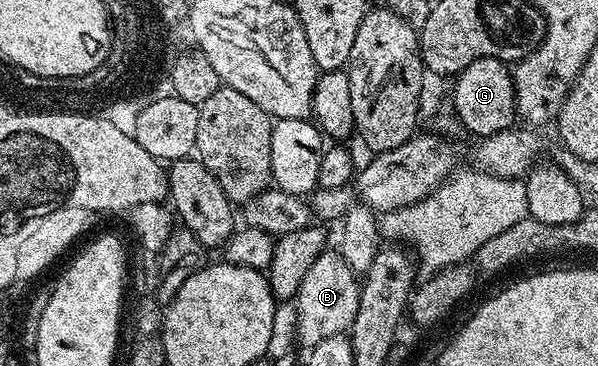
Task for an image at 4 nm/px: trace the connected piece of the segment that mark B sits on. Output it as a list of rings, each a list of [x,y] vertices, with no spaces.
[[[325,250],[321,256],[314,258],[314,266],[306,270],[302,286],[294,297],[296,304],[296,336],[310,350],[331,336],[339,336],[351,329],[360,305],[361,281],[354,270],[347,265],[346,259],[339,251]]]

